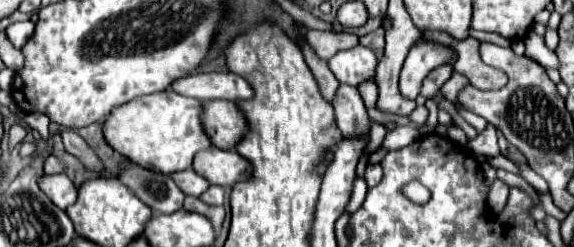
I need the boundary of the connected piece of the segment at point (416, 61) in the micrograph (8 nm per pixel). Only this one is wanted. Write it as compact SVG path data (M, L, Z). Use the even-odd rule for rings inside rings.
M423 40L413 44L413 48L409 50L403 70L401 70L401 78L399 78L399 90L403 96L415 100L421 88L421 80L437 66L449 64L455 60L455 52L449 46L443 46L439 42L433 40Z

